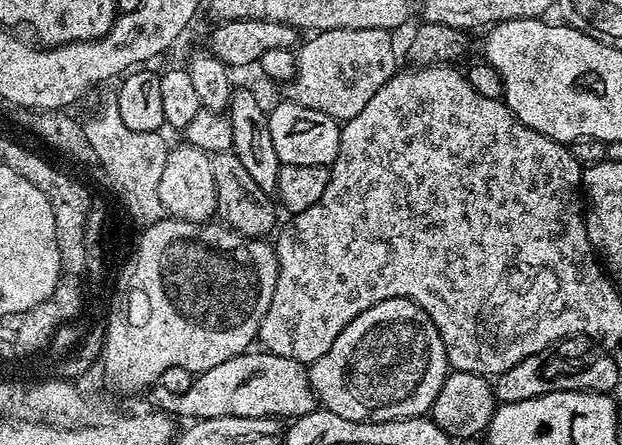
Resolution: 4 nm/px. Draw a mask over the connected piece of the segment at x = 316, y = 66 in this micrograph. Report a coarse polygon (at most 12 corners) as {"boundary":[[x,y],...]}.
{"boundary":[[391,32],[298,45],[290,95],[353,119],[397,71]]}

